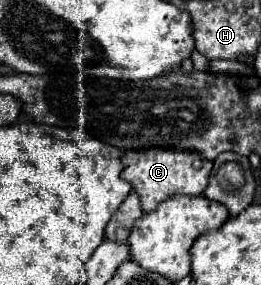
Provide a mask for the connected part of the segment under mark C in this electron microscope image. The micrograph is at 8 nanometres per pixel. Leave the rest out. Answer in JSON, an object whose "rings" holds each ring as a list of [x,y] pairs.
{"rings":[[[176,148],[128,150],[122,156],[122,164],[124,164],[122,178],[130,182],[132,190],[138,192],[144,212],[152,212],[158,206],[158,202],[166,200],[168,196],[174,196],[174,194],[196,196],[204,192],[208,184],[208,174],[212,170],[212,162],[202,160],[202,164],[196,164],[196,160],[198,160],[196,152],[186,152],[186,150],[176,150]]]}

